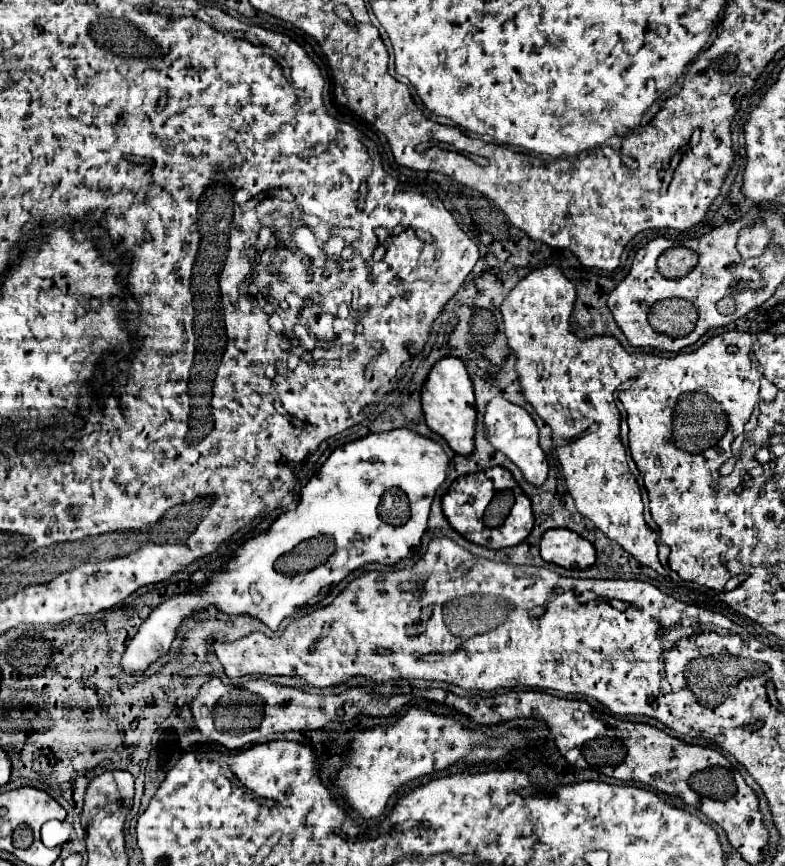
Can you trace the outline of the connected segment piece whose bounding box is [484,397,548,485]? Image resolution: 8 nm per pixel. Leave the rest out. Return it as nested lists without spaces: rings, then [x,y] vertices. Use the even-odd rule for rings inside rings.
[[[494,397],[486,405],[484,429],[486,429],[486,439],[490,441],[490,445],[494,449],[502,451],[522,471],[522,475],[526,477],[528,483],[532,483],[532,485],[544,483],[544,479],[548,475],[548,465],[546,465],[546,455],[538,445],[538,427],[522,407],[510,403],[502,397]]]

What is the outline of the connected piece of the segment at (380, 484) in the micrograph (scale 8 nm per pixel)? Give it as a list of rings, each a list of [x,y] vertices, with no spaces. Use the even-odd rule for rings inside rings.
[[[410,429],[372,433],[372,435],[366,435],[362,439],[356,439],[352,443],[346,443],[334,449],[332,455],[326,459],[326,463],[322,465],[322,469],[302,487],[300,503],[294,511],[280,515],[272,523],[268,533],[246,541],[234,553],[232,561],[210,579],[210,585],[206,589],[172,597],[152,611],[152,615],[142,623],[142,627],[134,635],[134,639],[126,645],[126,653],[122,657],[122,669],[126,673],[140,673],[140,671],[146,671],[148,665],[154,663],[158,657],[166,655],[180,621],[192,615],[192,611],[208,609],[210,605],[214,605],[222,613],[252,615],[260,619],[262,623],[266,623],[272,631],[276,631],[284,617],[290,617],[298,609],[310,607],[322,601],[334,585],[338,585],[350,571],[362,567],[364,563],[394,565],[396,561],[404,557],[412,557],[420,549],[420,539],[426,531],[430,505],[432,505],[436,489],[444,483],[448,475],[448,465],[450,465],[450,459],[438,443]],[[316,535],[332,535],[336,541],[336,551],[330,555],[330,559],[324,565],[318,565],[306,575],[284,575],[284,573],[274,571],[274,563],[280,555],[292,551],[298,541],[310,539]]]

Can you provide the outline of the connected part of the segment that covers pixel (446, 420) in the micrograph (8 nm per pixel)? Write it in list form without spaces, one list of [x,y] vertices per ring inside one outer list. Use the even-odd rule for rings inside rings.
[[[442,357],[428,373],[428,379],[422,387],[422,411],[426,425],[438,433],[454,453],[470,455],[474,449],[474,423],[476,423],[476,409],[474,409],[474,391],[472,381],[466,373],[466,367],[456,357]]]

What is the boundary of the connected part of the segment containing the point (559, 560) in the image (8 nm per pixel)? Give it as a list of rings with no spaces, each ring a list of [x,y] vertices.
[[[548,529],[540,541],[540,555],[544,561],[566,569],[586,569],[596,561],[594,547],[570,529]]]

